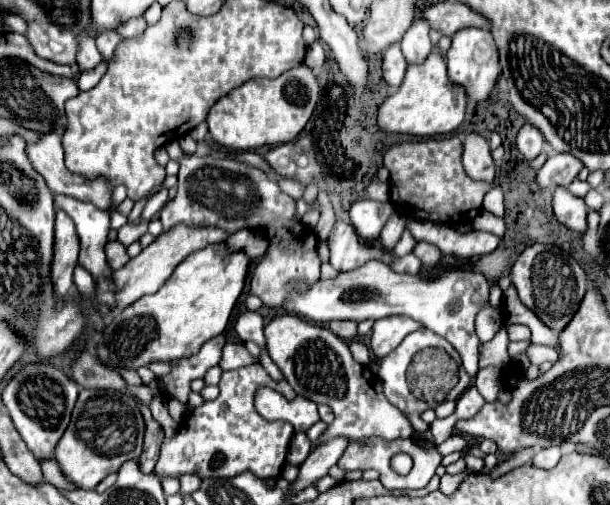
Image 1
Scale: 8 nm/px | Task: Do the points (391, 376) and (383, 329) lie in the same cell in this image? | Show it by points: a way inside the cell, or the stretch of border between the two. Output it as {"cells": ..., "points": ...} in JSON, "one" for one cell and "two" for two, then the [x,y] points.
{"cells":"two","points":[[382,359],[392,352],[394,348],[397,348],[398,344],[408,334],[419,330],[421,327]]}

